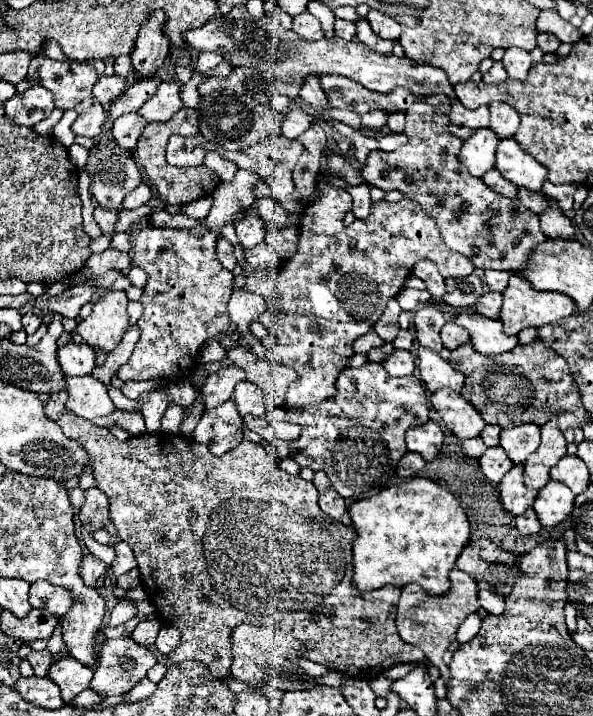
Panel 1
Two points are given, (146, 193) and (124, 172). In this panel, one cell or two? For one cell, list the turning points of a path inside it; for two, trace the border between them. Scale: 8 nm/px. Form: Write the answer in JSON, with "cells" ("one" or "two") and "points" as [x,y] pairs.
{"cells":"two","points":[[122,208],[122,204],[124,203],[125,197],[128,194],[130,194],[130,192],[133,192],[138,186],[140,186],[140,184],[143,183]]}

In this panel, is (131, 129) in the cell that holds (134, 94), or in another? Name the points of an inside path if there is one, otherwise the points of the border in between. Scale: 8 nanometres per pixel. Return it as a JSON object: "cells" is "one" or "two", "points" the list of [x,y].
{"cells":"two","points":[[114,121],[120,119],[120,116],[128,115],[129,113],[137,113]]}

